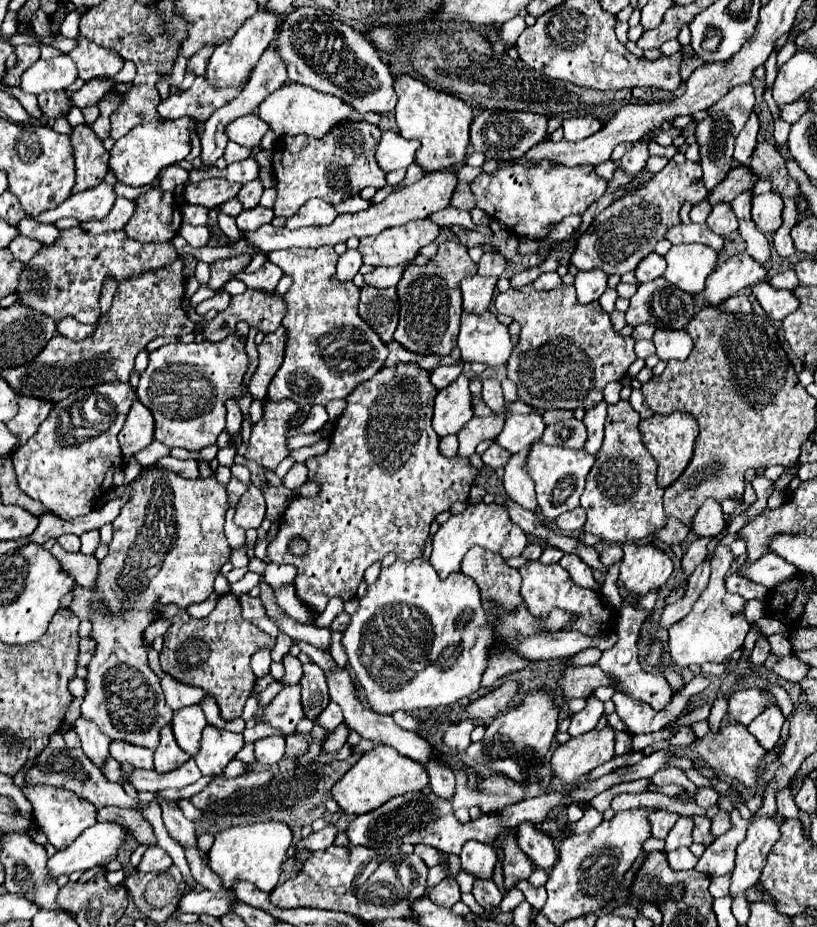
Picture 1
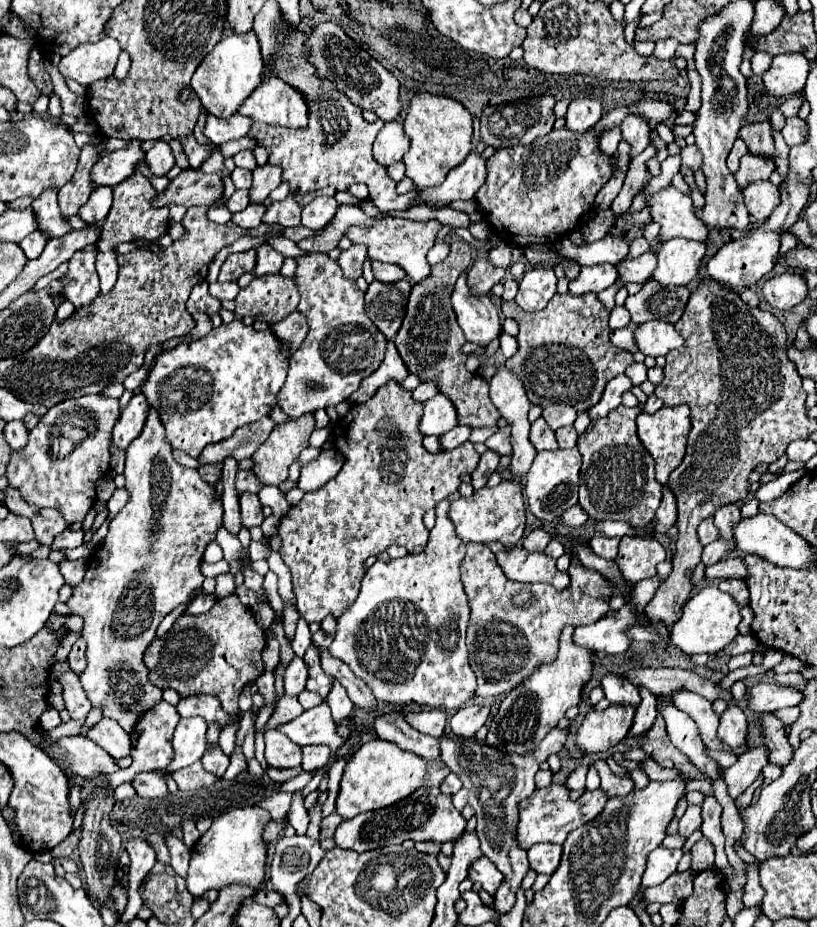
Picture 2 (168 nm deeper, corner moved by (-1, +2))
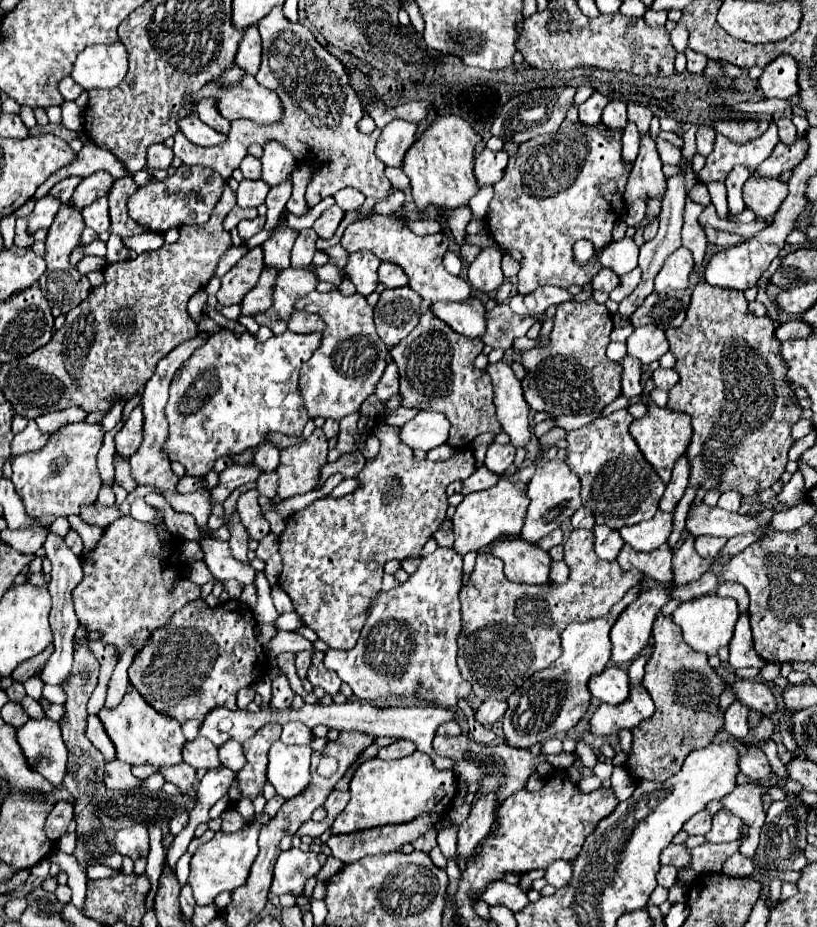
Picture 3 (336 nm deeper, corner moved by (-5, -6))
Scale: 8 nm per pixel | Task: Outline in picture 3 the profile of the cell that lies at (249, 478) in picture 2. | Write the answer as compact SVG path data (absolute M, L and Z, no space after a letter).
M277 471L261 473L261 477L257 479L257 491L267 499L273 499L277 495Z

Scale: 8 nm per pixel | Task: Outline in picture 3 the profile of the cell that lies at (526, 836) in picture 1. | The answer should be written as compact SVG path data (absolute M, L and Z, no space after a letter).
M555 861L555 863L551 863L551 865L547 867L545 873L547 873L547 875L545 875L547 883L553 885L555 889L561 889L561 887L565 887L565 885L571 881L573 867L571 867L571 863L567 863L567 861Z

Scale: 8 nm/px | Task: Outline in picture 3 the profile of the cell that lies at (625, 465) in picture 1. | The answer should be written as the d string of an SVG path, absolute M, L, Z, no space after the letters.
M621 409L607 417L595 419L583 429L567 433L565 463L581 481L583 505L593 511L597 523L605 523L611 529L629 527L651 519L659 509L659 499L665 491L665 483L645 461L629 433L631 421L633 417L627 409Z

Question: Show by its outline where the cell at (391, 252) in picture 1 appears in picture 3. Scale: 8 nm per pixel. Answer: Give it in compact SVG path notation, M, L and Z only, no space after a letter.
M373 215L373 217L365 217L365 219L351 223L341 237L341 245L349 253L365 249L365 251L375 253L381 261L399 265L409 277L409 287L413 291L417 291L425 303L467 301L473 297L473 289L469 287L469 283L463 281L461 277L447 273L443 267L443 255L449 247L449 241L443 233L419 237L419 235L411 233L405 225L401 225L399 219L393 215Z

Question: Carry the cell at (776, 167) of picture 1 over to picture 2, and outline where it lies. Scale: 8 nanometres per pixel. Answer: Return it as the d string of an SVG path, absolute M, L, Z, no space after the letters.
M769 121L747 123L745 127L741 127L739 137L745 139L751 155L761 155L761 157L771 157L771 159L775 157L775 145L773 145Z

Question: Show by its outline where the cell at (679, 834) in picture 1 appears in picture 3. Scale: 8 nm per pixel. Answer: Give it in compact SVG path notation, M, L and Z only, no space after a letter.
M699 811L697 815L693 815L693 819L689 819L683 825L683 831L689 835L705 835L711 827L711 813L709 811Z

